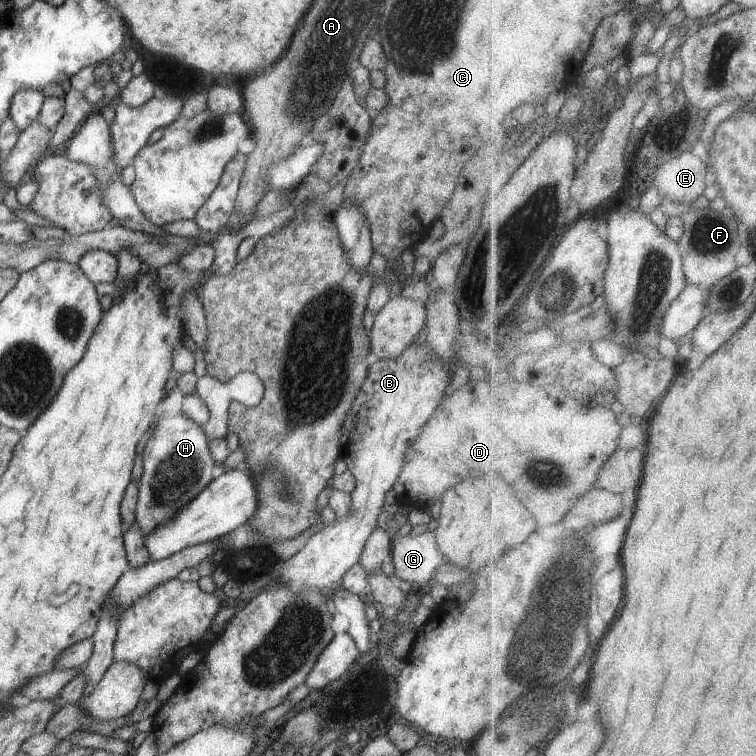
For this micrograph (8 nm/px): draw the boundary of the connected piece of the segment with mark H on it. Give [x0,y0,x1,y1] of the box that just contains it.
[135,414,216,536]

